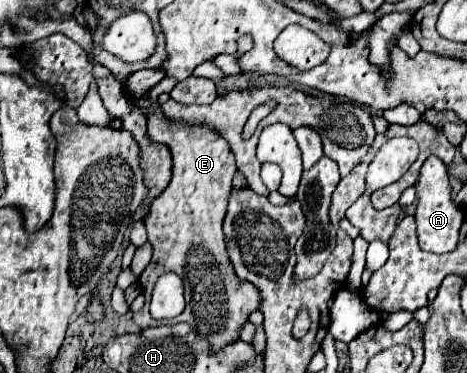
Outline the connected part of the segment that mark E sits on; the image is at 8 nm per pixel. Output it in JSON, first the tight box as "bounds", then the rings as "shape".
{"bounds":[134,104,260,354],"shape":[[[154,104],[154,114],[148,118],[148,136],[170,148],[174,168],[168,188],[152,202],[150,214],[144,220],[148,242],[152,244],[152,262],[146,266],[138,282],[146,300],[150,300],[154,284],[162,274],[178,274],[186,286],[186,310],[176,320],[156,322],[148,312],[150,302],[146,302],[144,308],[134,314],[134,322],[140,330],[156,324],[186,322],[208,340],[210,352],[214,354],[240,340],[240,330],[248,322],[250,312],[260,308],[260,294],[256,286],[236,278],[234,266],[228,260],[222,232],[228,194],[232,192],[232,178],[236,174],[234,154],[230,152],[228,142],[216,132],[204,126],[172,122],[164,118],[158,104]]]}

